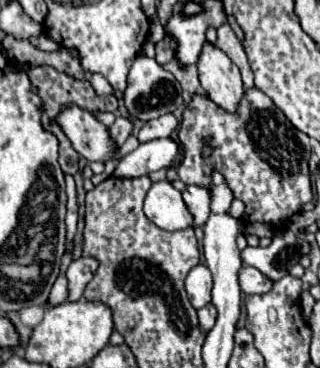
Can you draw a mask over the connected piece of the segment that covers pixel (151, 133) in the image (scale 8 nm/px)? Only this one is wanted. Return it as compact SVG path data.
M166 113L166 115L158 117L158 119L148 121L148 123L140 129L138 139L140 139L140 143L146 143L146 141L152 141L152 139L168 137L168 135L172 135L172 133L178 129L178 125L180 125L180 121L178 121L172 113Z

